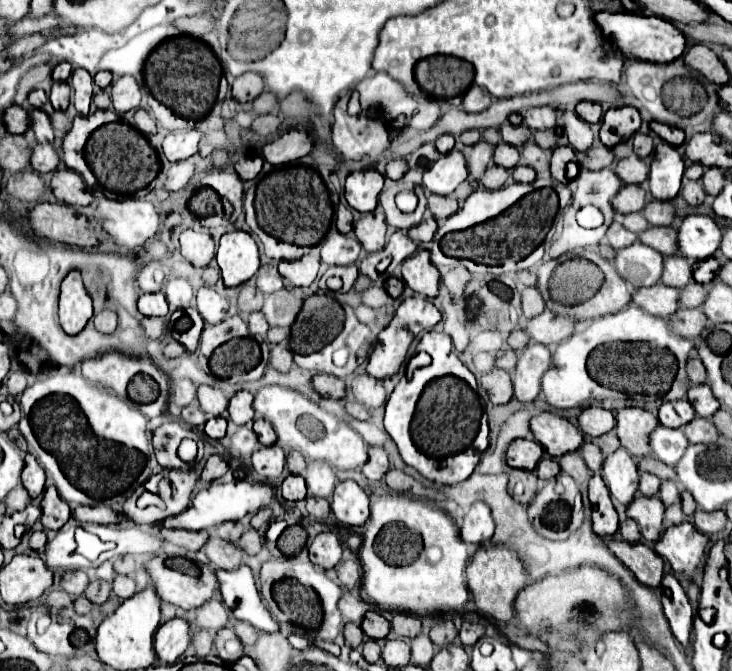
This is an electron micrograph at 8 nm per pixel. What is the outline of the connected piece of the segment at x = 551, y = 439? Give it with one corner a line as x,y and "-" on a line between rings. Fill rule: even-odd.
551,412
535,416
531,420
531,430
535,434
535,440
541,442
551,456
563,456
575,452
581,448
585,440
585,434
581,434
581,430
575,424

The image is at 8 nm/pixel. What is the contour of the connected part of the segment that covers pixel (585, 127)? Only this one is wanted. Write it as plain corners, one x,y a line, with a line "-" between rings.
565,112
563,122
565,122
563,128
569,138
569,144
579,152
589,150
593,144
593,132
591,132
589,124
585,120
579,120
579,116
575,116
573,112

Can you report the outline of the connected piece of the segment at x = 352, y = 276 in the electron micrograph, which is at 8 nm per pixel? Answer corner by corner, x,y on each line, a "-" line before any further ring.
351,264
351,266
329,266
329,270
319,278
319,288
325,292
327,290
327,280
329,278
341,278
341,282
343,282
343,286
341,286
341,290
339,292
347,292
347,290
351,290
353,288
353,284
355,284
355,280
357,280
357,276
359,276
359,270
357,270
357,266
355,264

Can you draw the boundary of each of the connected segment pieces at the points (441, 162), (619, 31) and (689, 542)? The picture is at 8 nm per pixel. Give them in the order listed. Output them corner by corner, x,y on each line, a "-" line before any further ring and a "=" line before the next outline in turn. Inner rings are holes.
451,150
443,154
425,174
423,174
423,186
435,194
451,194
465,178
469,176
467,172
467,162
463,152
=
599,12
597,14
597,24
601,32
615,42
615,46
629,56
647,60
647,62
673,62
681,58
687,50
687,36
677,28
673,22
657,18
657,16
637,16
637,14
611,14
611,12
=
683,522
667,528
655,550
671,564
675,574
682,573
687,581
692,581
697,568
701,568
707,560
705,552
709,542
707,534
701,534
691,522

